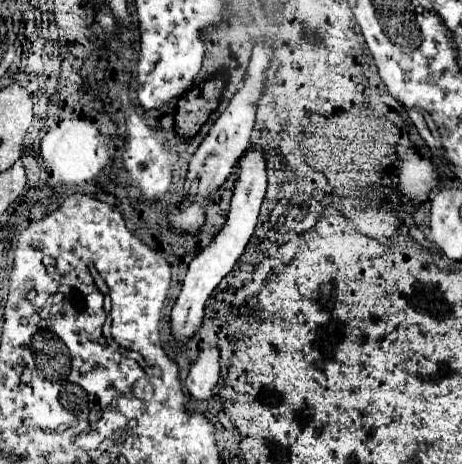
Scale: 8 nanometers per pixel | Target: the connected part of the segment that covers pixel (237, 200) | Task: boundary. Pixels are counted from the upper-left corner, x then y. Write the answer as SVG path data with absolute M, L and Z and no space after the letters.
M247 150L239 164L239 180L235 186L235 194L231 200L231 210L227 216L227 224L225 228L215 236L215 240L195 256L195 260L191 262L185 282L183 282L183 290L173 306L171 312L171 334L175 338L175 342L187 344L201 328L203 324L203 310L205 310L205 300L209 298L209 294L215 290L215 286L233 270L237 258L243 254L255 226L257 226L257 216L259 216L259 208L267 190L267 170L265 170L265 156L261 150Z

